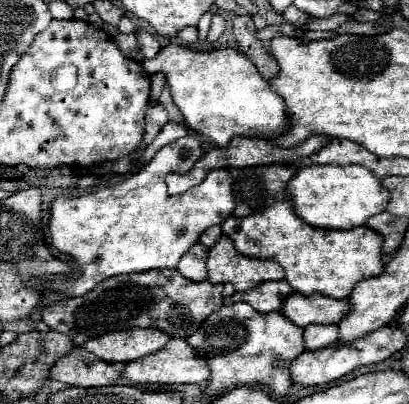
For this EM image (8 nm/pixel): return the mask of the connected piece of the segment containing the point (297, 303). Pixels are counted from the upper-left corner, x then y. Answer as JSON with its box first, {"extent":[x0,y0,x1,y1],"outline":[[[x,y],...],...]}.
{"extent":[279,292,349,328],"outline":[[[293,292],[289,298],[285,298],[279,312],[301,328],[309,324],[337,324],[339,318],[349,312],[349,302],[321,294],[303,296]]]}

